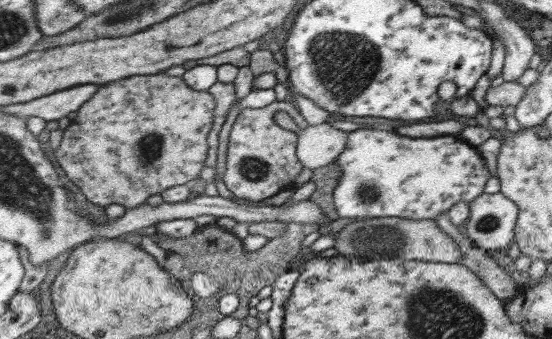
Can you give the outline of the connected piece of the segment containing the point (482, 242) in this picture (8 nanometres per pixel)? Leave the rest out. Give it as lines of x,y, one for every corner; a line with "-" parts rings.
500,192
483,194
470,206
470,218
462,228
464,234
487,253
507,249
514,240
513,228
519,212
517,206

